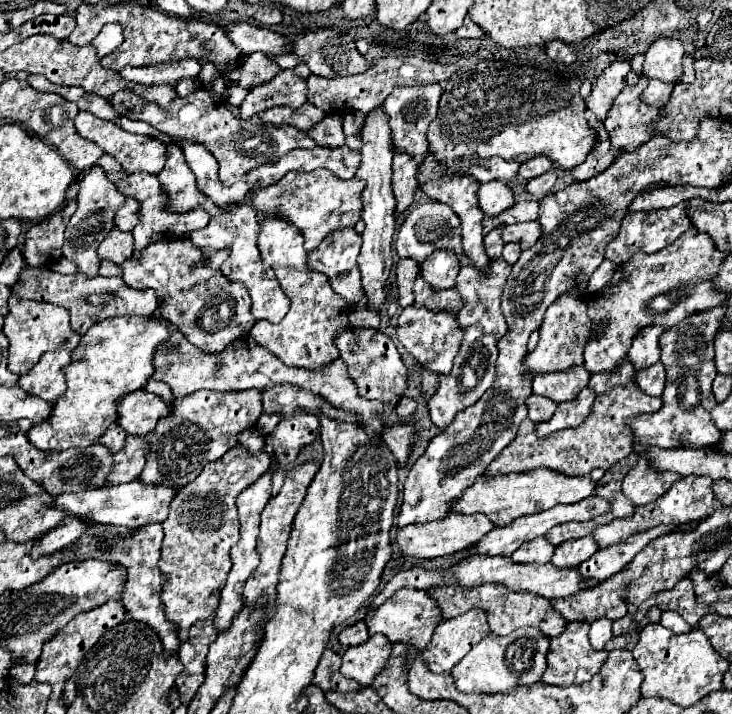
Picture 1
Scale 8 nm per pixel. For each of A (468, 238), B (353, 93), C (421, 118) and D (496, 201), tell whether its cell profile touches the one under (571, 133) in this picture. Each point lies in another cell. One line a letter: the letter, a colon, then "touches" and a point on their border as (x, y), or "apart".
A: touches (443, 168)
B: touches (448, 64)
C: touches (433, 120)
D: apart

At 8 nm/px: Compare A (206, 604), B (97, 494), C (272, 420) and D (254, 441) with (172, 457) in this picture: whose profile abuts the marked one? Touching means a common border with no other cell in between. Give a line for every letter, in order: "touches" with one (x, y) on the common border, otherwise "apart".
A: touches (205, 464)
B: touches (156, 484)
C: touches (257, 420)
D: touches (244, 431)

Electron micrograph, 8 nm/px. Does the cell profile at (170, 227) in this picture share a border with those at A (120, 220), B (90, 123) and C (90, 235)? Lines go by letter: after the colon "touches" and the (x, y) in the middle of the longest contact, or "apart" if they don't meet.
A: touches (139, 209)
B: touches (124, 169)
C: touches (111, 181)

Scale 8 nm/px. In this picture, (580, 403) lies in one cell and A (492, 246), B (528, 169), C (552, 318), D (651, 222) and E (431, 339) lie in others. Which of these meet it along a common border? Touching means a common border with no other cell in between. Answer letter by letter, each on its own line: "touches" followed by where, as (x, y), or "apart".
A: apart
B: apart
C: apart
D: apart
E: apart

